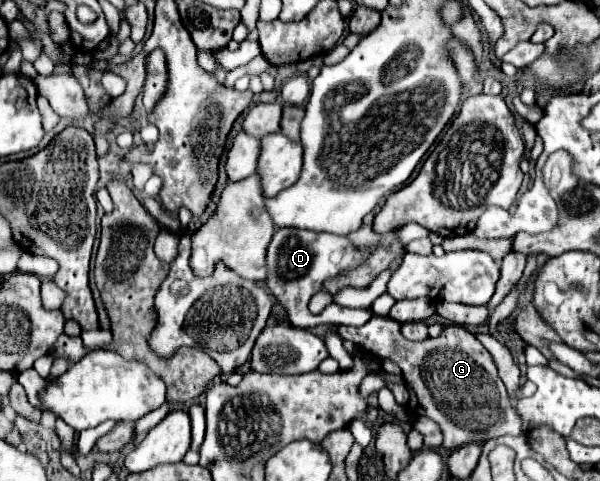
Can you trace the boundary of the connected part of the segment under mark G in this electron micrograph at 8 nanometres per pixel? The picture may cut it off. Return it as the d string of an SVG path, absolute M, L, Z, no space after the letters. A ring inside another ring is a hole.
M372 316L364 326L338 326L336 332L344 340L356 342L364 352L374 354L380 360L392 360L400 366L404 384L410 392L408 408L416 402L416 414L426 414L440 426L444 434L442 446L446 450L460 448L462 444L486 440L498 436L520 436L522 418L514 410L490 352L480 340L462 326L448 324L436 338L422 342L406 340L398 328L398 322L384 316Z

